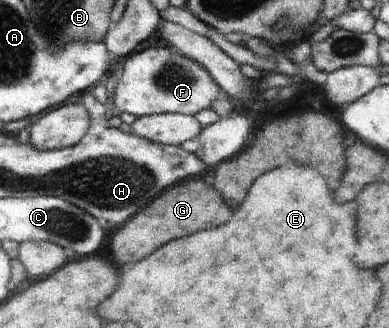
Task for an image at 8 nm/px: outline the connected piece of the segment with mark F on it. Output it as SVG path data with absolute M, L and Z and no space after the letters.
M150 47L146 51L140 51L130 57L122 70L118 79L117 87L112 91L112 105L115 105L121 112L134 114L136 118L150 116L153 114L180 113L194 116L204 107L210 105L212 97L218 93L218 85L210 79L204 66L199 65L192 59L180 54L173 47Z

